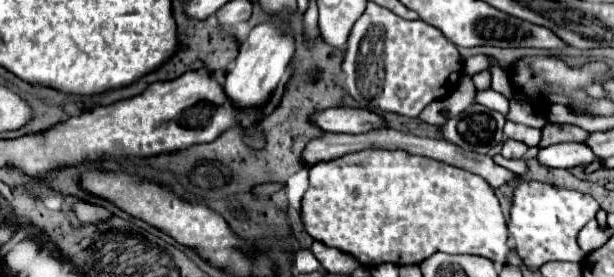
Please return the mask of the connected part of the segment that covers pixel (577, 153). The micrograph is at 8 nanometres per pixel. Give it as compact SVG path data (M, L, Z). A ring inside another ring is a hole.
M566 142L566 144L552 144L538 152L538 160L550 168L574 168L574 166L588 166L596 160L594 152L586 144Z

